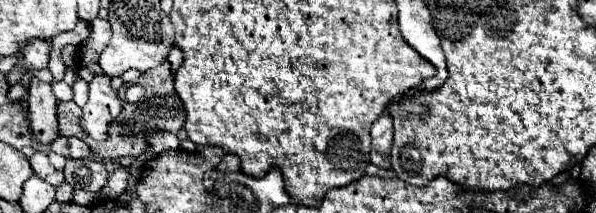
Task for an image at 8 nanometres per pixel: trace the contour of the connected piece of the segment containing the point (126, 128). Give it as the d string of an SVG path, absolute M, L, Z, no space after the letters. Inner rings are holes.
M174 47L162 65L158 65L156 69L150 69L150 71L142 73L138 77L138 83L144 87L144 97L138 103L128 103L124 99L126 87L120 89L122 111L116 117L116 131L112 131L112 137L108 137L106 141L98 143L98 155L102 159L118 159L118 157L124 157L124 155L138 157L140 153L146 151L146 147L150 147L146 143L146 137L150 133L158 133L158 131L178 133L184 127L184 123L186 123L186 111L184 111L184 105L182 105L180 97L174 91L174 73L180 67L180 63L182 63L182 53L180 53L180 49ZM120 139L126 139L126 141L120 143Z

